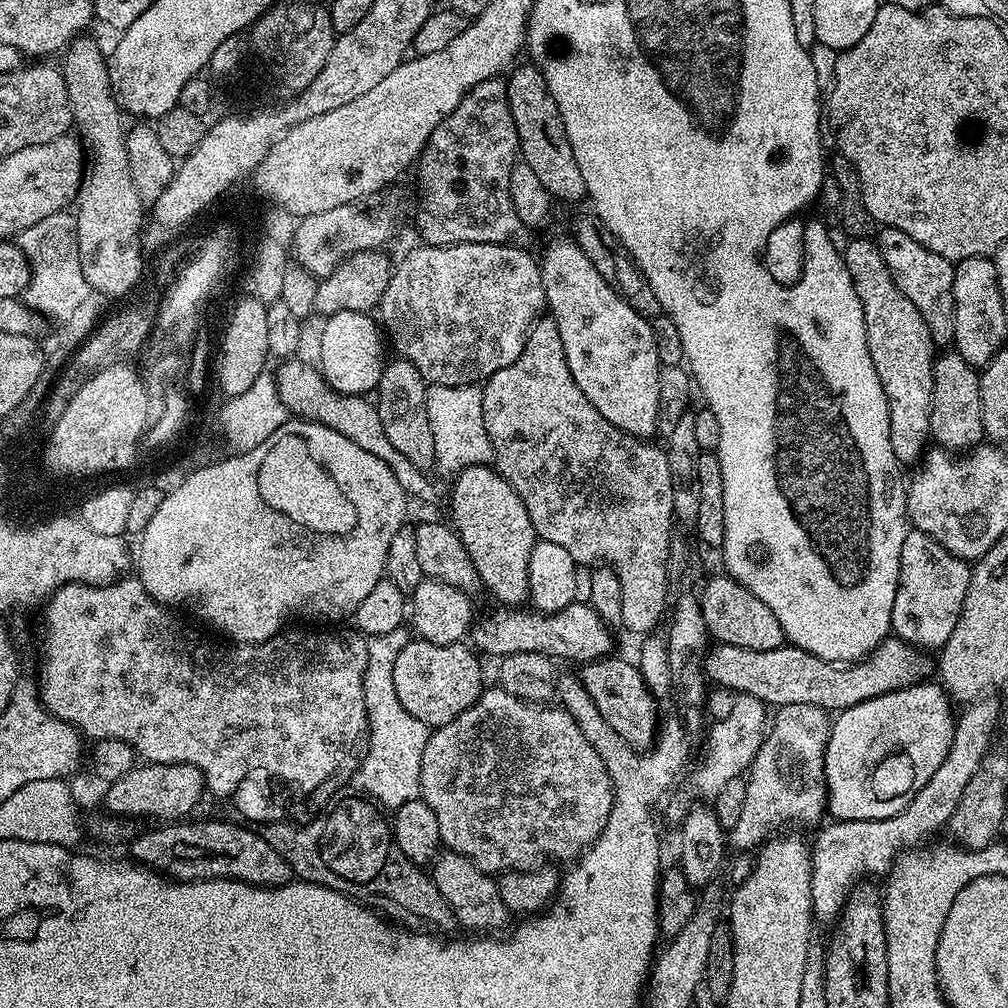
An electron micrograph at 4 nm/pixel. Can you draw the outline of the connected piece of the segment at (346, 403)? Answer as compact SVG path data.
M299 357L285 359L274 372L276 389L279 397L289 410L289 413L303 419L310 419L332 430L338 430L346 438L358 444L362 450L374 454L379 461L386 462L391 466L391 472L402 487L404 496L408 500L409 515L417 523L434 522L441 523L442 506L433 484L426 478L427 473L420 469L405 455L400 455L398 450L390 443L390 438L382 427L382 420L378 416L377 408L373 401L364 396L344 396L335 392L329 386L324 375L317 367L312 367L298 360Z

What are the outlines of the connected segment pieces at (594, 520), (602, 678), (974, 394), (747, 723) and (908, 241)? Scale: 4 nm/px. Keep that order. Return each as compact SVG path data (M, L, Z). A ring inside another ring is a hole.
M551 318L537 320L528 331L522 354L518 354L518 358L514 358L514 362L510 362L510 366L498 370L489 380L483 381L482 387L484 389L482 418L485 419L486 434L489 435L495 452L494 467L504 479L510 482L510 486L514 486L518 498L522 498L522 502L530 514L530 522L534 526L537 537L541 541L544 540L562 546L570 554L570 557L576 560L577 565L592 566L597 562L603 562L605 565L611 566L618 574L618 582L622 582L622 618L620 624L623 627L628 627L632 632L655 633L652 631L659 626L660 619L663 616L665 619L670 608L670 600L668 604L668 587L670 587L668 559L670 558L670 546L674 539L672 524L674 525L676 514L674 510L674 486L670 482L670 466L666 462L663 447L657 446L655 448L652 442L647 439L626 434L618 426L606 422L606 418L602 418L602 414L598 414L598 410L594 410L590 398L586 398L586 394L582 394L582 390L578 390L578 382L574 382L574 374L570 374L570 366L566 366L566 350L562 348L562 338L558 334L558 326L555 320Z
M591 660L579 669L580 681L584 683L586 694L594 702L598 714L614 729L627 744L637 750L652 747L658 735L658 719L656 720L657 697L644 684L644 676L635 663L628 660Z
M954 350L937 355L934 366L934 398L930 410L930 436L945 450L971 450L985 439L980 397L980 372Z
M740 694L729 716L711 725L713 728L704 744L704 761L700 764L700 788L708 798L716 797L730 778L741 778L747 773L762 746L769 724L770 712L764 701Z
M881 227L878 232L878 243L882 258L886 258L886 266L902 294L918 306L918 314L926 321L930 330L932 343L937 346L951 345L956 339L956 307L954 306L954 274L953 261L942 258L942 254L934 254L934 250L926 250L922 242L914 242L910 234L902 234L902 230Z

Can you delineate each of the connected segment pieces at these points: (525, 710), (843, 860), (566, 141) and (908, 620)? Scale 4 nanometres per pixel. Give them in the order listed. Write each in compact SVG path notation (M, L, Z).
M499 686L485 687L480 696L458 718L454 718L449 724L443 724L441 728L435 729L429 735L426 742L426 750L422 750L422 766L420 767L420 794L419 799L434 810L434 818L438 818L438 830L443 847L449 852L457 852L465 856L474 866L478 866L486 873L496 874L501 870L511 866L513 869L520 870L531 860L536 860L539 856L549 856L552 860L568 860L572 862L579 857L580 853L595 840L606 826L608 815L612 809L614 799L614 789L610 774L604 768L604 760L596 748L586 742L578 722L562 706L548 708L552 706L537 706L535 703L519 700L517 696L508 695L508 691Z
M993 694L979 696L977 700L963 709L964 713L959 713L956 724L956 734L952 739L952 746L946 758L942 758L942 766L930 774L930 782L914 794L914 798L898 814L894 814L885 820L836 820L832 824L825 823L819 829L816 841L811 841L810 851L812 853L812 885L810 894L812 895L812 915L817 921L831 925L840 915L840 909L844 907L844 901L848 899L848 893L852 891L857 883L856 876L865 872L868 876L880 876L893 871L896 858L905 850L915 849L923 845L927 836L932 836L940 827L947 825L951 821L954 810L962 802L962 794L966 794L966 786L970 778L978 770L978 766L988 755L992 744L992 731L996 728L996 723L1000 720L1000 700Z
M525 62L512 77L507 77L508 101L514 126L518 130L519 155L522 163L534 170L534 175L546 186L549 197L556 200L584 200L588 195L582 170L574 162L574 150L570 150L570 138L566 138L566 126L558 114L558 106L546 86L546 78L531 62Z
M909 530L906 542L902 542L900 585L894 594L892 632L916 646L933 644L933 649L943 648L950 634L954 634L954 626L958 626L971 577L969 561L959 560L946 546L924 532Z

